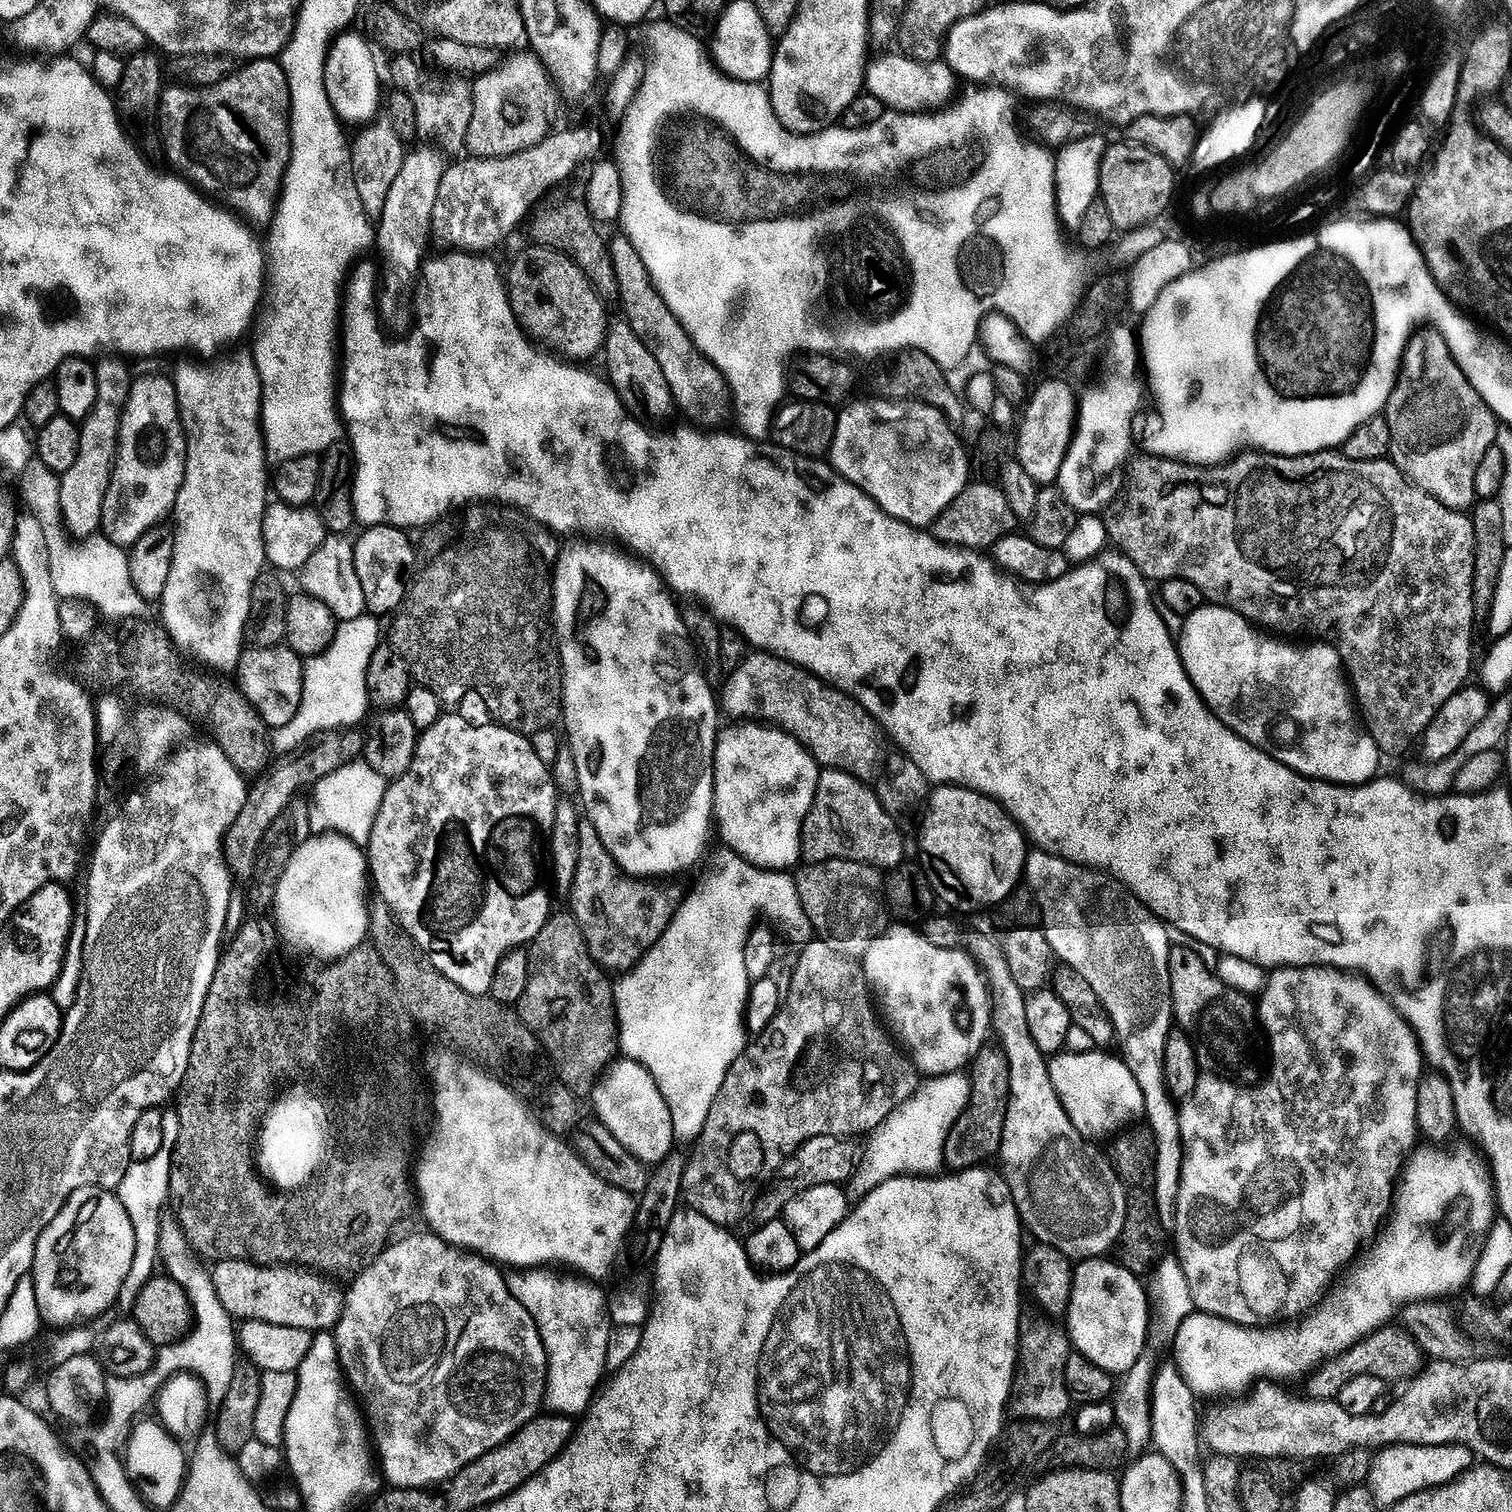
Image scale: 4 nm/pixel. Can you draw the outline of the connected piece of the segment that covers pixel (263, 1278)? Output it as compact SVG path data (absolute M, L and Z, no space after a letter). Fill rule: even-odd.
M222 1260L210 1273L212 1291L237 1321L257 1320L274 1326L296 1327L305 1334L324 1334L333 1327L332 1291L336 1284L311 1267L265 1266L252 1264L249 1260Z

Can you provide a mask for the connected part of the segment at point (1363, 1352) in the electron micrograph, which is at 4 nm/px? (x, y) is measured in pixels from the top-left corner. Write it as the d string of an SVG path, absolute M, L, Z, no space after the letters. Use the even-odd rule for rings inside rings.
M1385 1326L1377 1328L1339 1356L1325 1360L1307 1377L1307 1395L1314 1400L1331 1400L1342 1385L1346 1385L1356 1376L1369 1376L1385 1385L1386 1383L1403 1385L1405 1382L1415 1380L1425 1367L1426 1355L1411 1334L1400 1326Z

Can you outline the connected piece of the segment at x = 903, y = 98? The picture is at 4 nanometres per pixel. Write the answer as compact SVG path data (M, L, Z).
M903 54L873 59L866 69L866 92L881 100L885 109L902 113L934 113L953 103L958 77L943 59L921 62Z

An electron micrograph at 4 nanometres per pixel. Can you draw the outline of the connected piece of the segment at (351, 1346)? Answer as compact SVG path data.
M423 1231L417 1236L408 1236L397 1244L389 1243L359 1273L361 1276L353 1282L352 1289L348 1292L344 1313L341 1316L339 1313L334 1324L336 1354L340 1359L339 1371L350 1385L351 1391L360 1395L359 1403L378 1457L379 1471L383 1479L385 1476L389 1480L388 1484L393 1489L427 1489L427 1484L444 1480L447 1476L447 1480L455 1477L465 1465L484 1455L484 1436L466 1436L468 1432L484 1432L480 1424L462 1420L456 1414L450 1416L448 1408L442 1422L444 1386L436 1384L436 1378L444 1376L446 1366L442 1362L462 1362L458 1358L464 1358L474 1348L504 1350L504 1342L522 1342L521 1329L516 1329L511 1314L500 1305L513 1303L505 1277L498 1272L500 1270L479 1255L447 1244L435 1232Z

